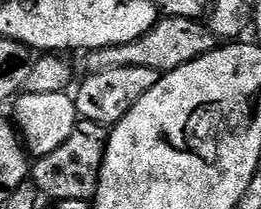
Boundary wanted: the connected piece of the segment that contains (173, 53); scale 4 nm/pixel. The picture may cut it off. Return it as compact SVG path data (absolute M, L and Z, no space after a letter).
M162 16L155 22L153 28L144 32L144 36L140 36L128 44L105 46L103 50L89 51L85 55L87 66L85 69L91 74L120 66L152 68L159 72L165 72L180 68L184 64L218 49L219 45L218 35L205 21L184 16L172 16L171 18Z

